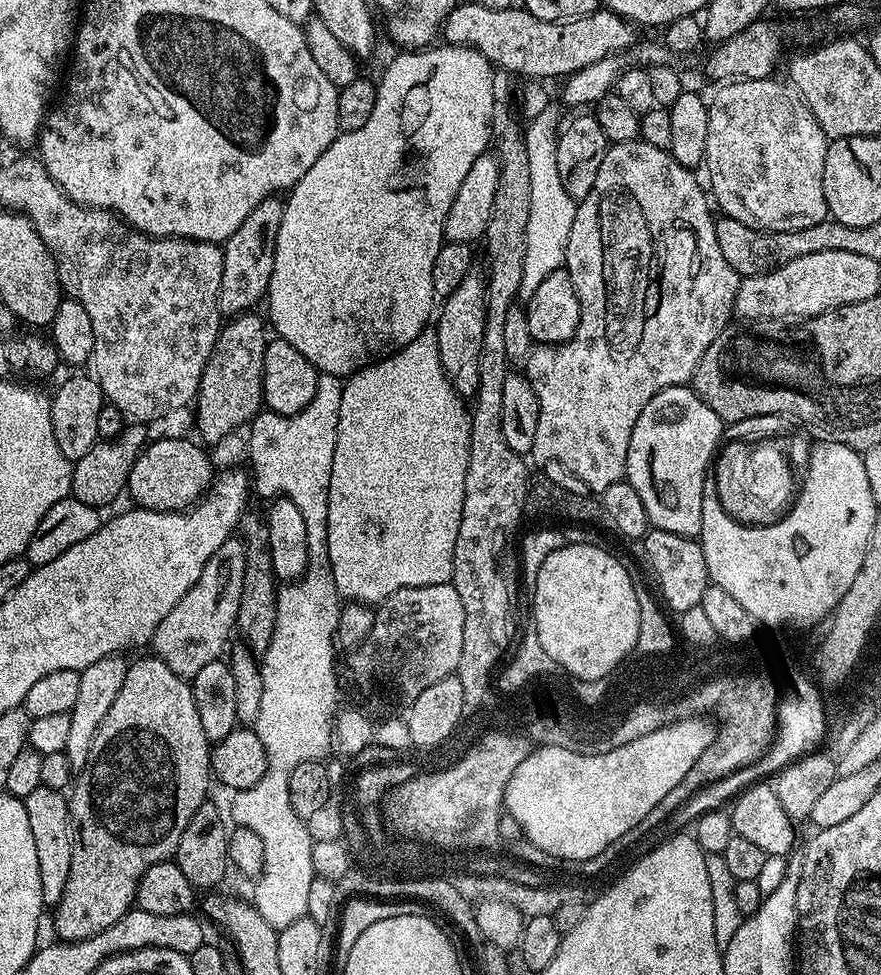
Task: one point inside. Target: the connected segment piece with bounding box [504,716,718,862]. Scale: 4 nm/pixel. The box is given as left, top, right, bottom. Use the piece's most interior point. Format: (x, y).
(573, 806)

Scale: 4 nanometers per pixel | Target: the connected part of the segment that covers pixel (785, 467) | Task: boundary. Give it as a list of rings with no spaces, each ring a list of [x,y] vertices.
[[[726,442],[714,457],[716,493],[724,513],[739,524],[749,526],[763,526],[779,520],[789,507],[798,484],[791,463],[793,461],[774,446],[753,445],[745,452],[736,452],[736,446]]]

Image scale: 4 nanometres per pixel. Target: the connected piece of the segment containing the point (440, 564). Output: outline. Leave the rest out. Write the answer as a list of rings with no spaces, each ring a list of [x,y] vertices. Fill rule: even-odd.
[[[426,330],[405,348],[361,367],[343,381],[342,410],[338,410],[338,442],[334,446],[334,466],[330,466],[330,494],[328,495],[328,564],[334,574],[334,586],[341,598],[369,606],[379,605],[390,594],[414,586],[446,584],[452,578],[454,542],[458,542],[458,526],[462,522],[462,502],[466,490],[466,466],[470,450],[472,417],[465,397],[459,396],[442,370],[435,331]]]

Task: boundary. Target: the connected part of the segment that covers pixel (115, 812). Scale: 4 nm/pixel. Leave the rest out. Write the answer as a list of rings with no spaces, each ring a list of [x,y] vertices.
[[[147,654],[141,660],[132,660],[126,670],[126,682],[122,682],[122,690],[118,690],[118,698],[114,698],[114,706],[110,706],[110,714],[102,718],[102,726],[98,726],[98,734],[94,734],[94,746],[90,750],[90,758],[86,766],[79,769],[68,796],[68,823],[72,829],[72,857],[70,858],[70,878],[66,878],[66,890],[62,890],[62,898],[54,906],[56,912],[56,932],[61,941],[75,942],[85,940],[106,926],[114,926],[122,914],[126,914],[136,903],[138,882],[150,866],[163,860],[172,860],[178,850],[178,842],[182,842],[182,830],[190,826],[190,818],[209,799],[208,780],[212,771],[212,754],[210,742],[206,738],[206,730],[202,730],[202,721],[198,718],[198,706],[194,702],[194,694],[189,681],[184,680],[166,662],[162,662],[155,654]]]

